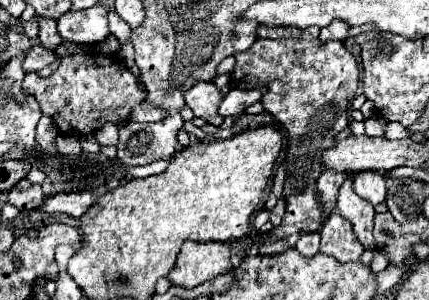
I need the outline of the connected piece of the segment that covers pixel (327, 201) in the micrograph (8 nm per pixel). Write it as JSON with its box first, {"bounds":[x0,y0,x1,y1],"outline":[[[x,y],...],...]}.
{"bounds":[317,169,349,213],"outline":[[[325,169],[317,181],[319,191],[319,203],[323,203],[323,213],[331,213],[337,203],[337,191],[343,185],[343,181],[349,177],[349,171],[331,171]]]}

